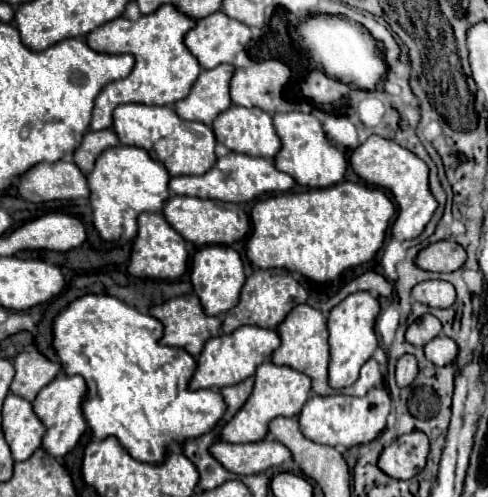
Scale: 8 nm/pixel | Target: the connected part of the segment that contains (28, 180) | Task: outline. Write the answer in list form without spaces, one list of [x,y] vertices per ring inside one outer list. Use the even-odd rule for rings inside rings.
[[[58,160],[54,164],[38,162],[20,176],[18,194],[34,204],[88,198],[88,182],[72,160]]]

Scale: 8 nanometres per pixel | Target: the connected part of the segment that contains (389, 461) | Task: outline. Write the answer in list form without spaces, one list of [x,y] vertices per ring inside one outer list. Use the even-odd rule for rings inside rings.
[[[420,430],[398,436],[390,446],[382,450],[378,468],[392,478],[410,480],[424,468],[428,448],[428,438]]]

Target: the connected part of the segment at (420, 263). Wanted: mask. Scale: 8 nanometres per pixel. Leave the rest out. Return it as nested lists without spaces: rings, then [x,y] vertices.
[[[440,240],[440,242],[434,242],[434,244],[426,246],[424,250],[420,250],[414,262],[422,270],[454,272],[464,266],[466,250],[454,240]]]

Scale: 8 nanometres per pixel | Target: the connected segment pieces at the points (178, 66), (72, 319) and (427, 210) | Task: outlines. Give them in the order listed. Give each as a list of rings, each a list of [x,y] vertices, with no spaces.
[[[164,4],[156,12],[140,16],[136,22],[126,20],[126,18],[116,18],[116,20],[110,20],[108,24],[102,24],[96,30],[92,30],[86,36],[86,44],[94,52],[132,54],[136,58],[136,64],[126,78],[106,84],[102,88],[102,92],[96,96],[94,110],[92,110],[92,122],[90,122],[92,130],[110,128],[112,126],[112,112],[118,104],[138,102],[138,104],[172,106],[174,102],[188,96],[194,80],[200,74],[198,60],[184,46],[184,34],[194,24],[196,22],[192,18],[178,12],[172,4]]]
[[[86,294],[70,302],[62,314],[54,318],[52,346],[60,358],[66,376],[80,374],[86,380],[88,392],[82,402],[82,414],[98,440],[108,436],[118,438],[122,448],[140,462],[158,464],[164,460],[170,442],[184,442],[210,432],[226,410],[220,392],[214,390],[188,390],[188,382],[196,370],[194,358],[182,348],[162,346],[158,338],[164,326],[122,300],[108,294]]]
[[[370,136],[364,144],[360,144],[352,156],[350,156],[350,166],[354,168],[354,172],[380,188],[386,188],[392,192],[396,204],[398,204],[398,216],[392,224],[392,238],[398,242],[416,238],[424,226],[430,222],[438,202],[432,196],[430,188],[428,188],[428,166],[410,150],[398,146],[392,140],[386,140],[382,136]]]

